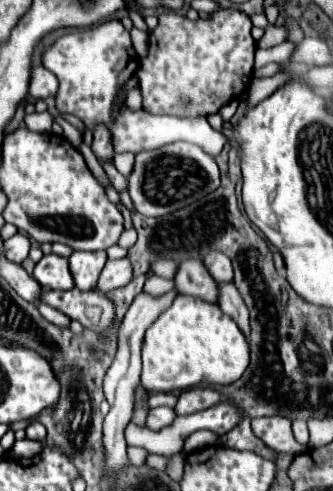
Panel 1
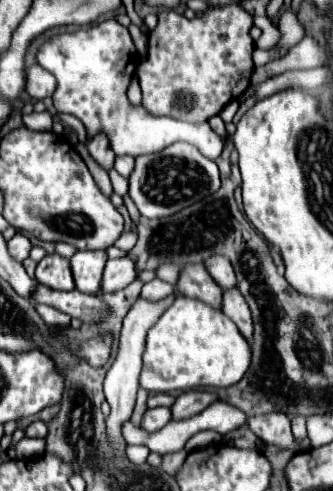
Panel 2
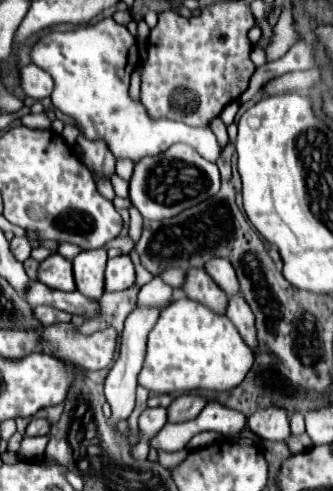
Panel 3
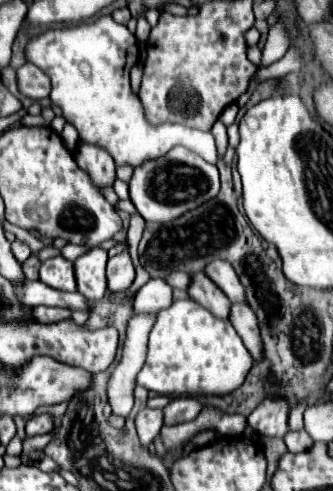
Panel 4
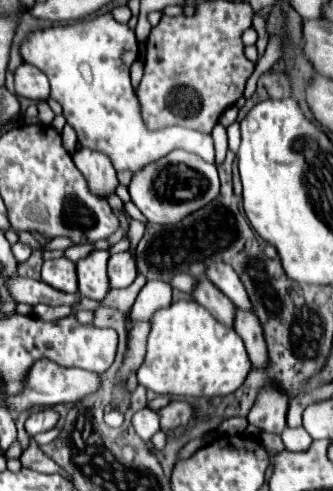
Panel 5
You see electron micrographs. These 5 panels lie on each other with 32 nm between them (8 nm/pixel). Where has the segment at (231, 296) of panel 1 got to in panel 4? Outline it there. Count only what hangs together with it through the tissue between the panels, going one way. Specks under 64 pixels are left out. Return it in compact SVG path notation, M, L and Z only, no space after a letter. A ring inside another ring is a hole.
M232 302L230 322L256 360L256 356L260 356L260 332L256 328L256 316L250 310L250 306L244 302Z

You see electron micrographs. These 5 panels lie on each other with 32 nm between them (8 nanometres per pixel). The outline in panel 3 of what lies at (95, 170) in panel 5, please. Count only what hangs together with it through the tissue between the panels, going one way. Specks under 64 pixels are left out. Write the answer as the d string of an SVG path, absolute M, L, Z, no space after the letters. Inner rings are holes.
M80 130L78 138L77 143L82 150L84 150L82 162L84 162L88 168L94 168L96 172L110 176L110 174L114 172L116 158L114 158L114 154L108 150L106 142L104 142L104 140L87 140Z

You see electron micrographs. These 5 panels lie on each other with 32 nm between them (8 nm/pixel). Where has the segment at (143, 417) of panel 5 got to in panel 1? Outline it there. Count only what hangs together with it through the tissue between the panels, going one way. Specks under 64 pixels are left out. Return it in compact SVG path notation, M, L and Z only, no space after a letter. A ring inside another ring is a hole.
M152 408L148 414L148 428L150 430L162 430L164 426L170 426L176 420L174 408Z

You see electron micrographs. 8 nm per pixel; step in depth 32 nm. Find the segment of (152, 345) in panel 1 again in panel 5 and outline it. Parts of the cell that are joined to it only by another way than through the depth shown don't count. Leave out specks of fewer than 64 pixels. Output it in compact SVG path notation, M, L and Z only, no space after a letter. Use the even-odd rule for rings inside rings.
M178 300L152 316L148 352L138 370L138 384L146 390L166 396L226 396L240 388L252 362L244 342L234 328L218 322L206 308L194 300Z

